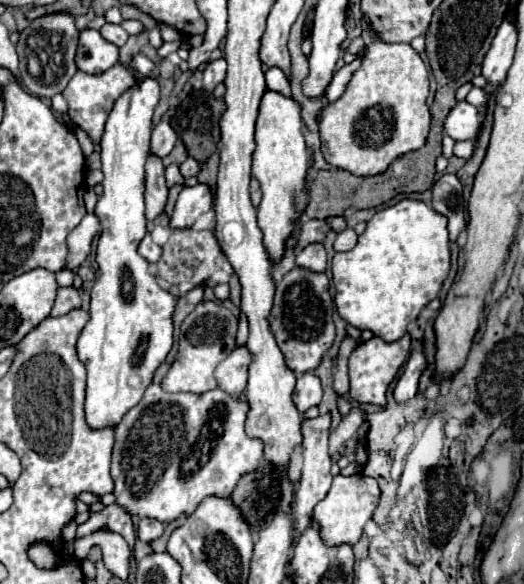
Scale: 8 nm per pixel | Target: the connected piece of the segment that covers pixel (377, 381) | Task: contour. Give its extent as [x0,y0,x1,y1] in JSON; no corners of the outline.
[349,335,411,407]

